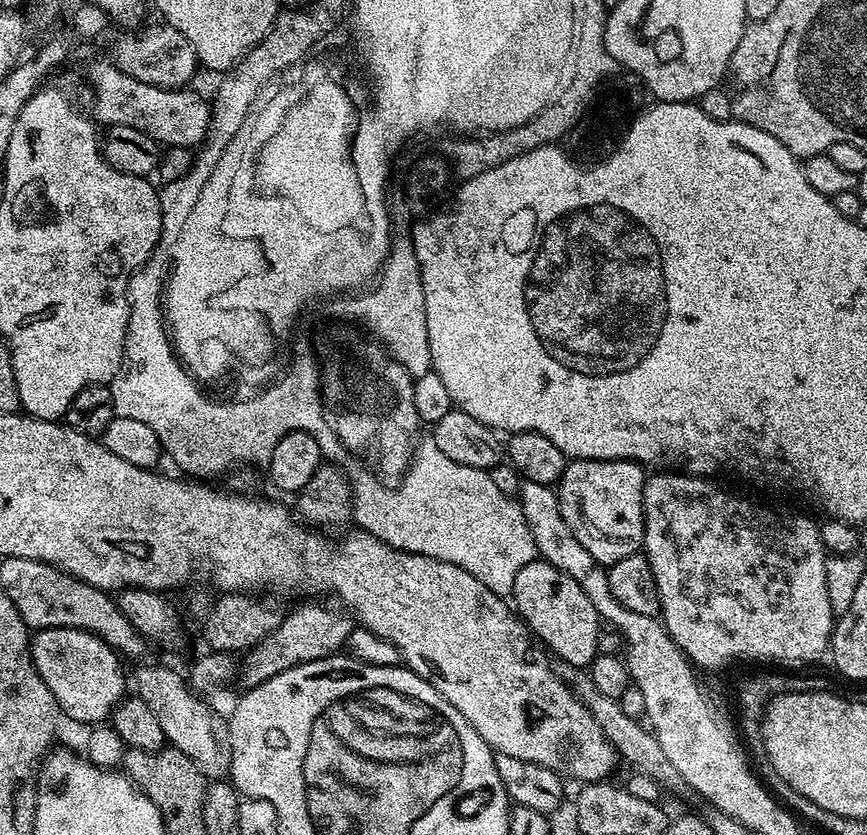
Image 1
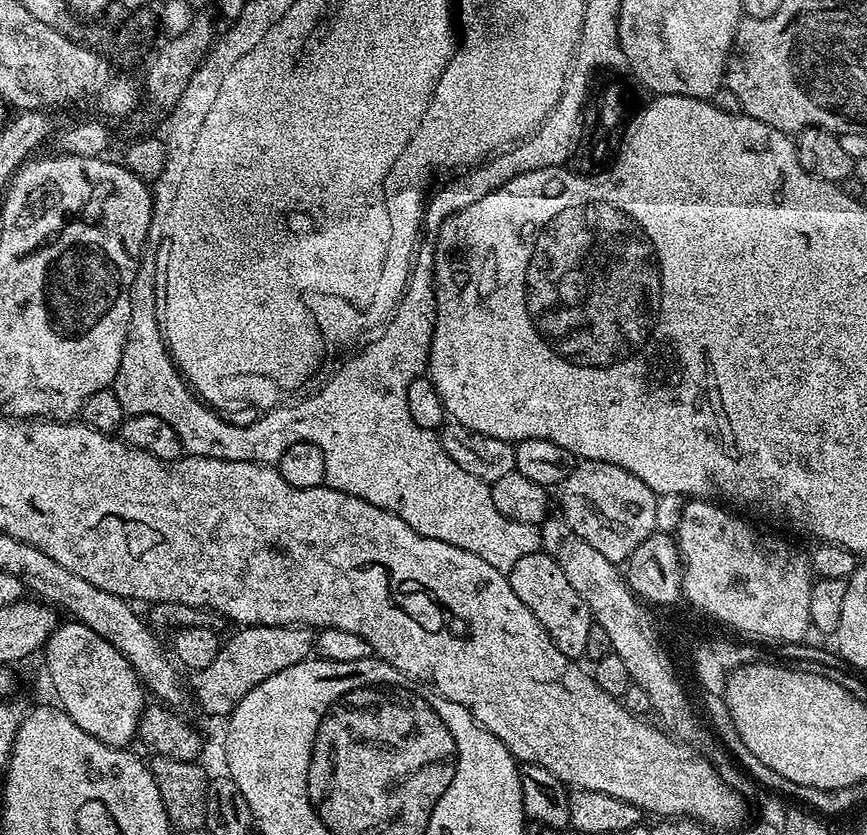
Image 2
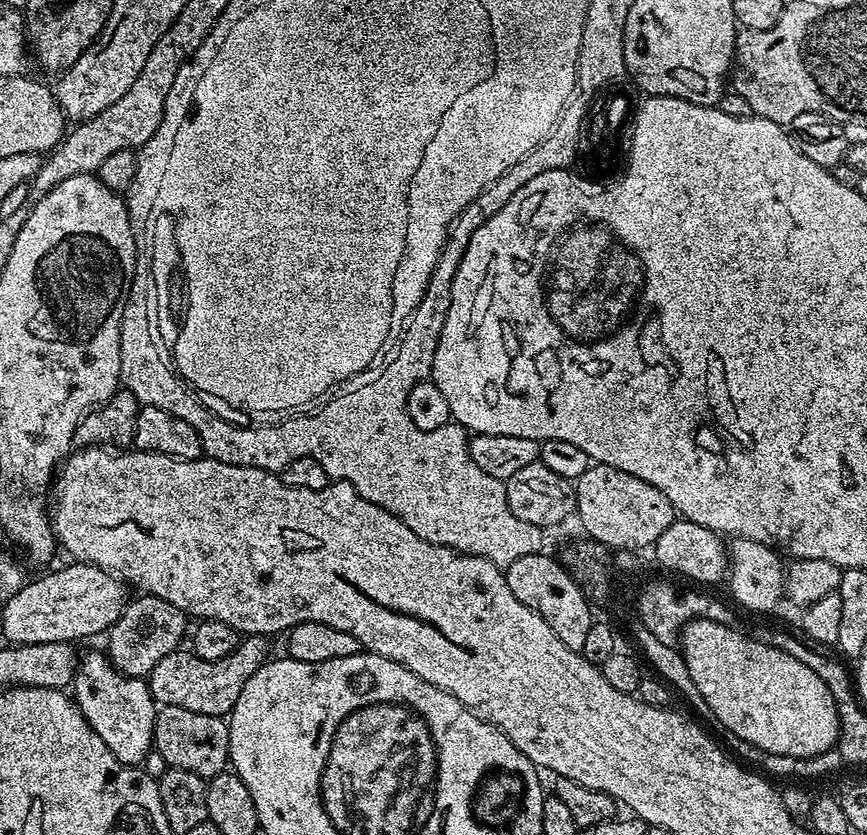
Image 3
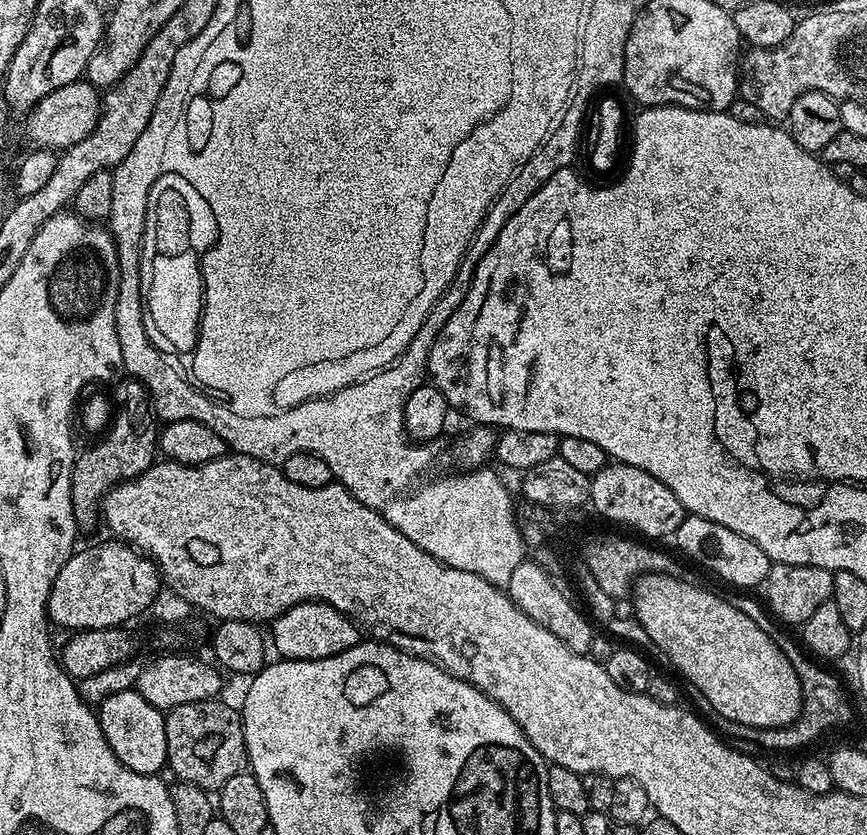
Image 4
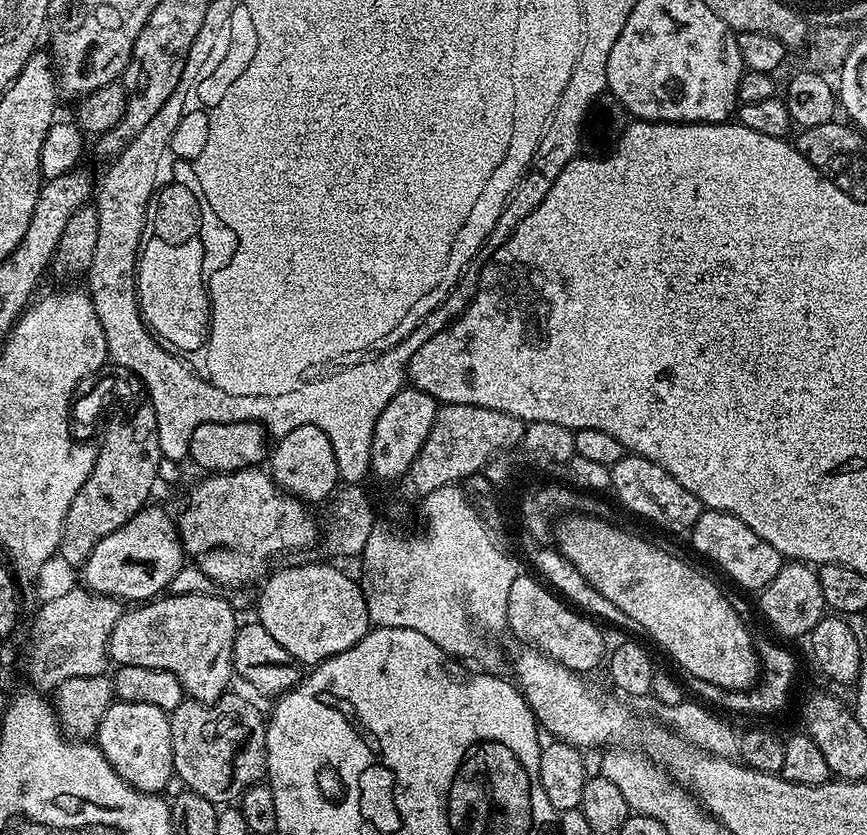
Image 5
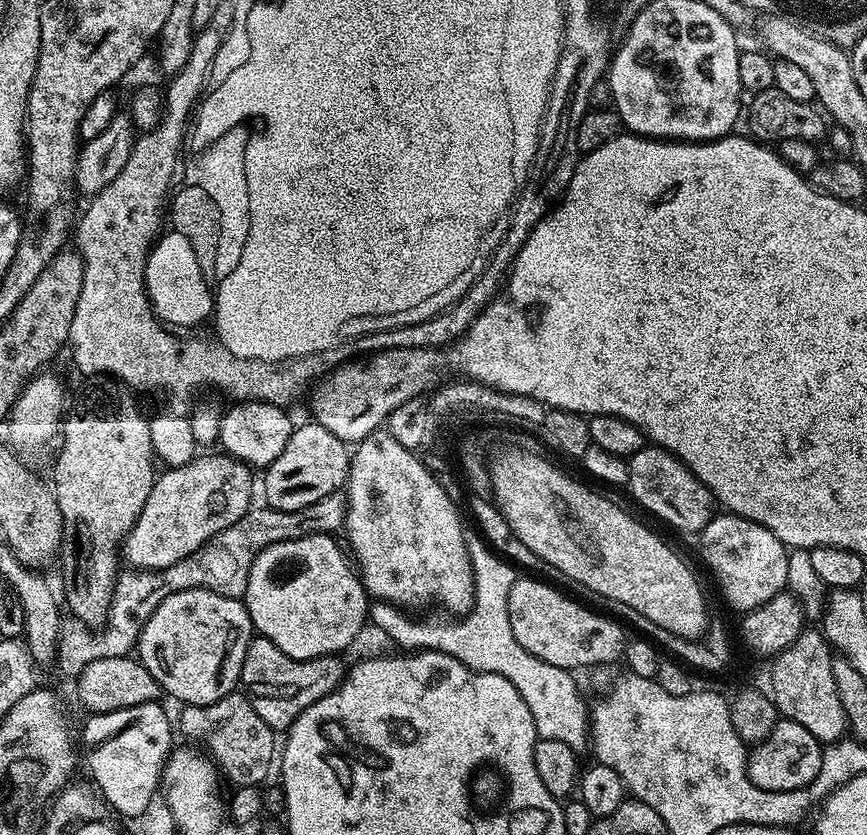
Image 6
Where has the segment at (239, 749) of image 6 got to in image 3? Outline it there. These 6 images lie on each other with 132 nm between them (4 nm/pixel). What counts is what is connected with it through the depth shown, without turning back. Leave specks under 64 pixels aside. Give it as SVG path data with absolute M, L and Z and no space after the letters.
M163 705L156 714L152 743L155 755L160 755L167 767L190 770L205 778L217 776L230 764L228 720L222 716L194 714L194 710L182 710L182 706Z

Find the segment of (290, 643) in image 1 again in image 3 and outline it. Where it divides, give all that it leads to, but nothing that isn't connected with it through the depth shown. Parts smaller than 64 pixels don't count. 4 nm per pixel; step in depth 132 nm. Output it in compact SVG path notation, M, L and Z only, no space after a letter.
M248 636L239 641L229 656L217 661L203 661L192 650L166 654L146 678L152 698L160 706L182 706L182 710L194 710L194 714L227 717L238 702L238 694L242 694L242 686L250 682L250 674L257 672L269 659L270 653L264 644L267 644L265 637Z

